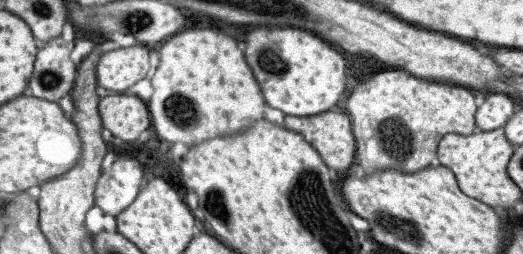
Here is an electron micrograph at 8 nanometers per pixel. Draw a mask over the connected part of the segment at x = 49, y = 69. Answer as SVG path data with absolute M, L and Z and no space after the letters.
M63 37L42 44L35 64L35 75L30 79L29 95L57 102L65 93L72 91L78 79L78 65L71 57L75 46L76 40L65 41Z

